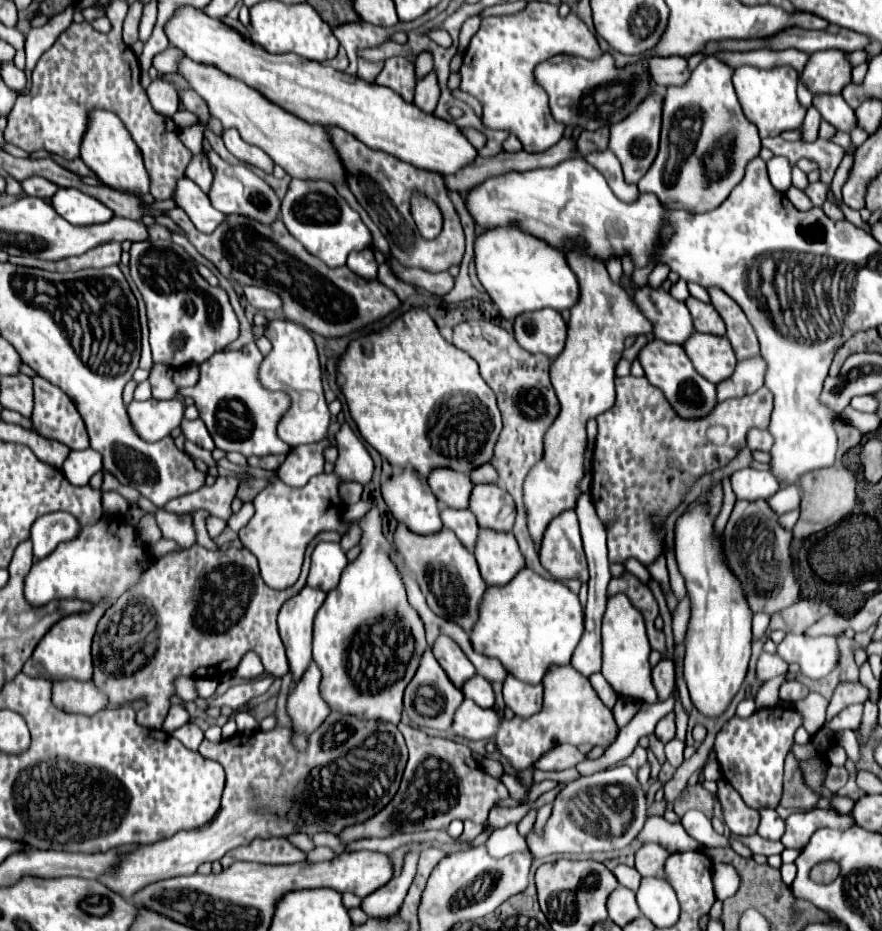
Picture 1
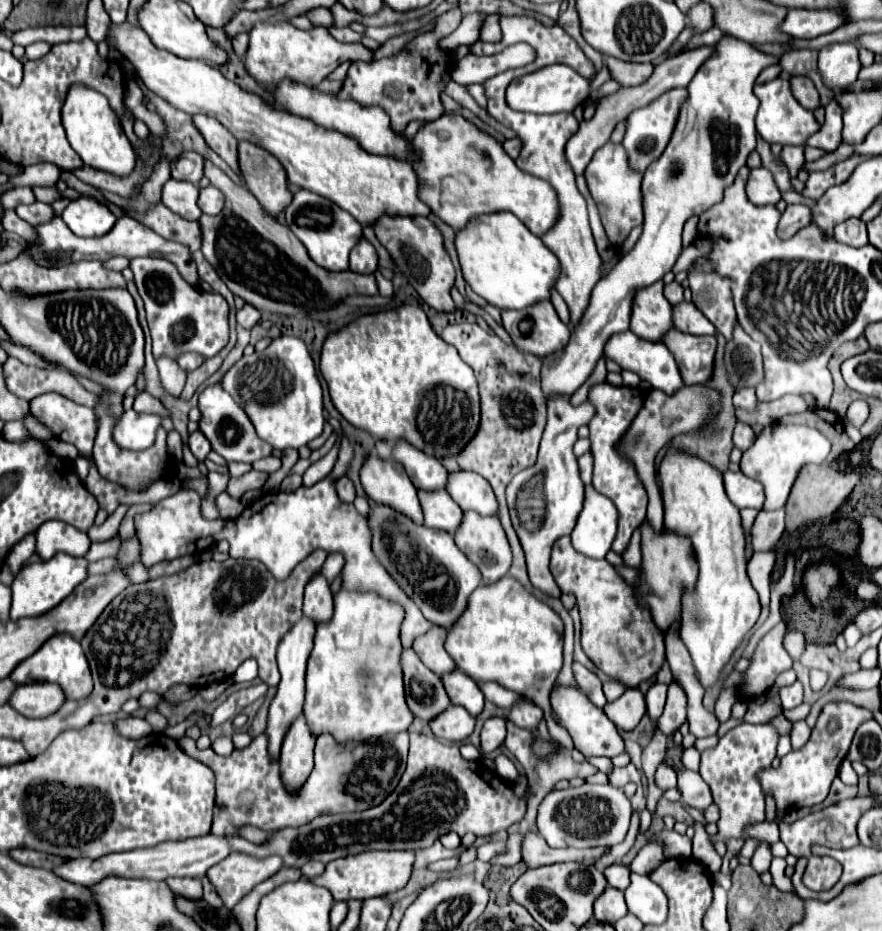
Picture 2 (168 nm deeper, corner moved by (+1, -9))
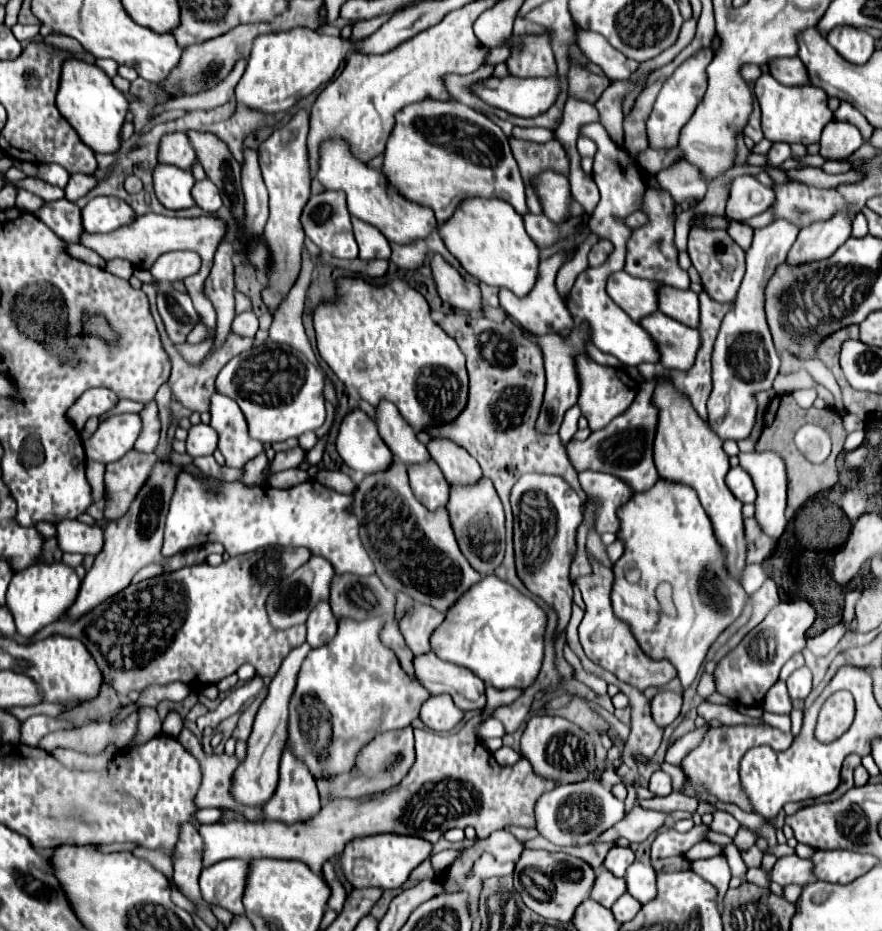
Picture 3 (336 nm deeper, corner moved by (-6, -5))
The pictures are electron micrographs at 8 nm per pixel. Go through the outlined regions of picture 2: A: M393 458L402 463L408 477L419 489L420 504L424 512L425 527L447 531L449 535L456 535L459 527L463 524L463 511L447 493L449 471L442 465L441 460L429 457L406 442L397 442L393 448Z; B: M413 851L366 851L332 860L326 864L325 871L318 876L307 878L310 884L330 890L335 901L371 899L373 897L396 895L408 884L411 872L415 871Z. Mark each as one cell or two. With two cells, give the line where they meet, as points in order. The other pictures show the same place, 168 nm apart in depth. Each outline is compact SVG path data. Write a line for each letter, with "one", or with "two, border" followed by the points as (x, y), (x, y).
A: two, border (419, 490), (421, 489), (424, 492), (446, 490)
B: one

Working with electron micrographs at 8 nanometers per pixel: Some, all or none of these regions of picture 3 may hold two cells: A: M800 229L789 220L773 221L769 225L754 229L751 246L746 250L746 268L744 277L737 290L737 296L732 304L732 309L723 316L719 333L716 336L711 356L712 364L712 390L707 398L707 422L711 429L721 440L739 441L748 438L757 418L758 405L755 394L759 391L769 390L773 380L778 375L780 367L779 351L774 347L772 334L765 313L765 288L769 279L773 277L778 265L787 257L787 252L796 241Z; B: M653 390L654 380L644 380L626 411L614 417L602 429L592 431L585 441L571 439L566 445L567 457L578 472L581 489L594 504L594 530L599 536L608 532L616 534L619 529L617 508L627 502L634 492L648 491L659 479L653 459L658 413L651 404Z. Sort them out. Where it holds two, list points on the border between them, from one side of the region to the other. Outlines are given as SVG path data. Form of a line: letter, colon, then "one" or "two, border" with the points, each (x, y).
A: one
B: two, border (578, 472), (594, 470), (612, 474), (620, 478), (634, 491)

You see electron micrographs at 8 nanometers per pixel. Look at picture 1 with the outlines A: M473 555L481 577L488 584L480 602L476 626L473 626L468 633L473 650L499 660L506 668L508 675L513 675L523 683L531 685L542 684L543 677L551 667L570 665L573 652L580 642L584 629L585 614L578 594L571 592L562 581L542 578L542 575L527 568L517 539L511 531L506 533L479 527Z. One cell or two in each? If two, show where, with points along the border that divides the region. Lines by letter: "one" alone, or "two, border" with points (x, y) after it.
A: two, border (525, 567), (503, 585), (488, 586)

